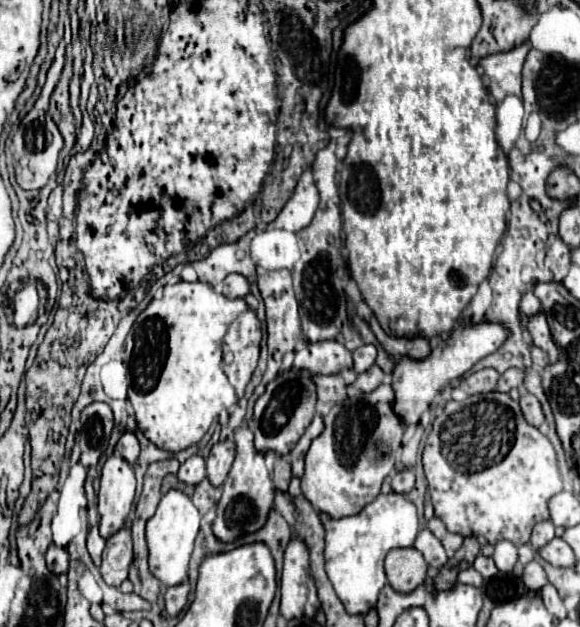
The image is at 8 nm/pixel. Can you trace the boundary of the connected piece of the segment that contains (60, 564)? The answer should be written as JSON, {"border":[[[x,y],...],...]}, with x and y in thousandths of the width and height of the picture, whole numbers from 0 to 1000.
{"border":[[[88,868],[84,877],[81,877],[81,906],[91,915],[98,915],[98,919],[112,915],[116,906],[119,906],[119,884],[116,884],[116,877]]]}

